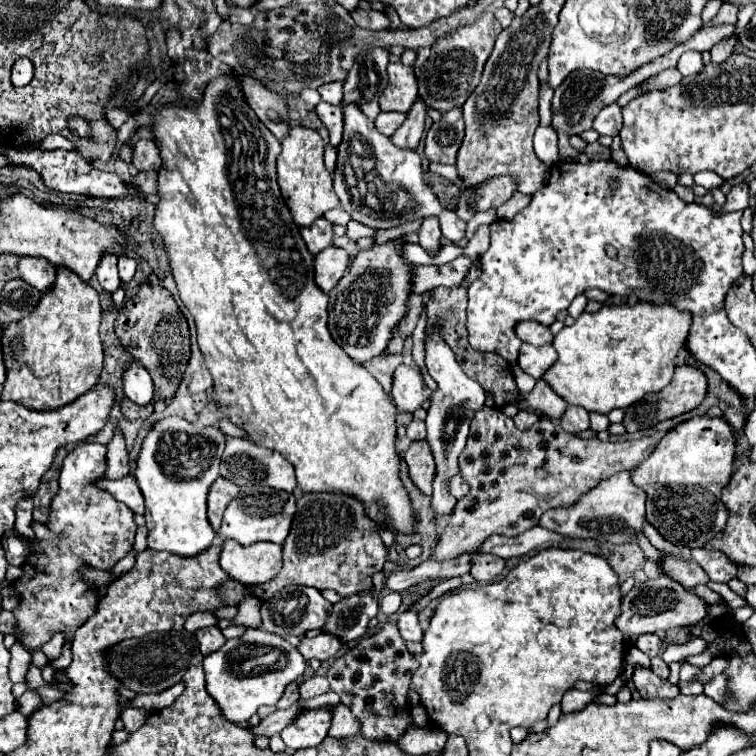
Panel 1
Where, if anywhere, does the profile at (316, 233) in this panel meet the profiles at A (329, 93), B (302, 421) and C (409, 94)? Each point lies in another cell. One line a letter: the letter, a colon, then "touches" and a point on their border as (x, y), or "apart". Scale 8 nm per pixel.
A: apart
B: touches (305, 243)
C: apart

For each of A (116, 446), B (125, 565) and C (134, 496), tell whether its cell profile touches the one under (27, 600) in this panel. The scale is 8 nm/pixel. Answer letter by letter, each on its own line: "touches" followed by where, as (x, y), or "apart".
A: touches (105, 461)
B: touches (120, 559)
C: touches (112, 495)

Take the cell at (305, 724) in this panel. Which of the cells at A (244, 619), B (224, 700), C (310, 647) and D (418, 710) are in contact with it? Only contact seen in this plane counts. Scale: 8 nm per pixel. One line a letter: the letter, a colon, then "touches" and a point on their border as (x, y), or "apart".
A: apart
B: apart
C: apart
D: apart

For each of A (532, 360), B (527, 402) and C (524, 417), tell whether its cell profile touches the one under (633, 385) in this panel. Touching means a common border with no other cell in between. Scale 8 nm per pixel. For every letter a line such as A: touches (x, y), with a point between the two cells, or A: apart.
A: touches (554, 360)
B: touches (554, 391)
C: apart

